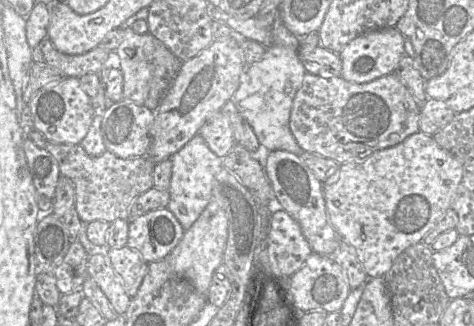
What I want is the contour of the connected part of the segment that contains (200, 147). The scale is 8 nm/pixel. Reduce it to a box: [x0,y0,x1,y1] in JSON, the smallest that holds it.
[167,134,224,230]

